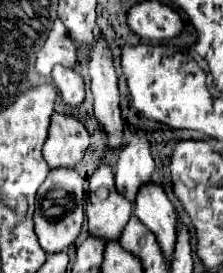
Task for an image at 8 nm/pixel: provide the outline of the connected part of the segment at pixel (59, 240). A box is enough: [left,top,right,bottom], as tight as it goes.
[34,168,86,254]

